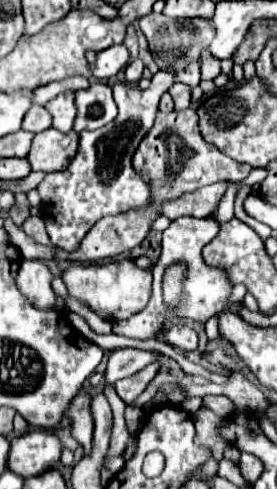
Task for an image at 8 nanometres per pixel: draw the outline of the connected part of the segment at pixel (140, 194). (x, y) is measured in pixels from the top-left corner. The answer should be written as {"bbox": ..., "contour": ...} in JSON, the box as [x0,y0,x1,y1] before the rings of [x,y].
{"bbox":[38,60,200,252],"contour":[[[200,60],[190,62],[182,70],[158,70],[152,76],[152,84],[146,90],[140,90],[136,84],[130,82],[112,82],[114,100],[118,104],[118,118],[104,126],[102,130],[82,132],[78,154],[70,162],[66,170],[48,174],[38,192],[42,196],[40,212],[46,220],[46,230],[52,240],[52,246],[74,252],[78,250],[82,238],[88,230],[104,216],[126,212],[132,206],[144,206],[150,198],[150,188],[142,182],[136,172],[132,170],[132,154],[144,134],[154,124],[154,114],[158,110],[160,96],[174,84],[184,82],[188,86],[196,86],[200,82]]]}

